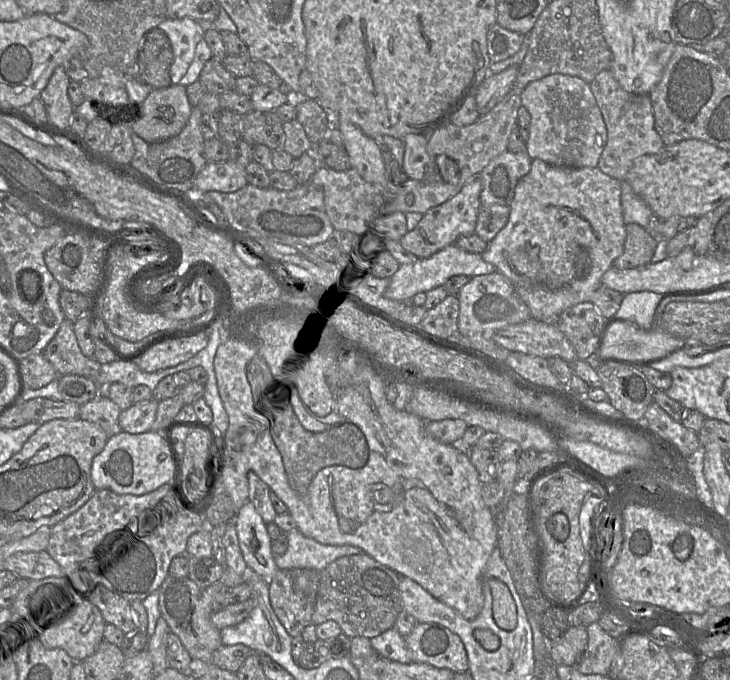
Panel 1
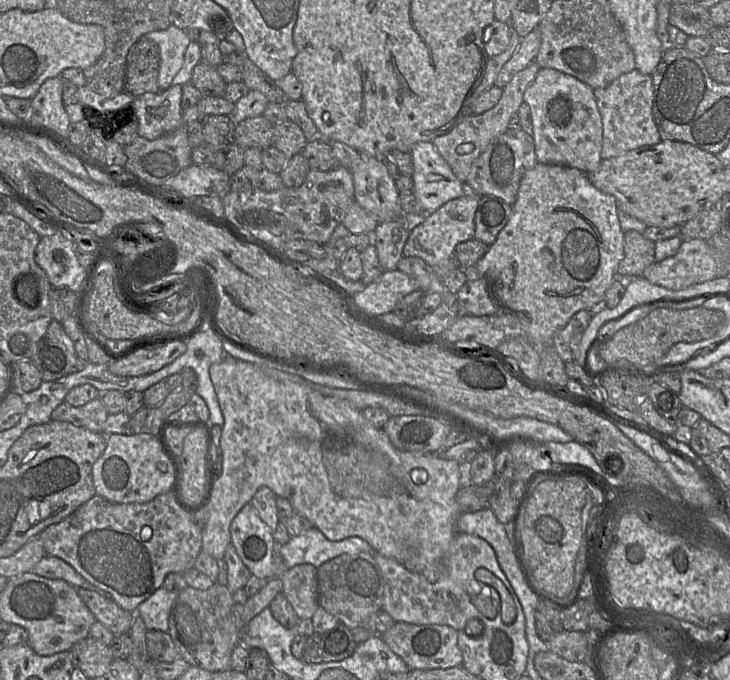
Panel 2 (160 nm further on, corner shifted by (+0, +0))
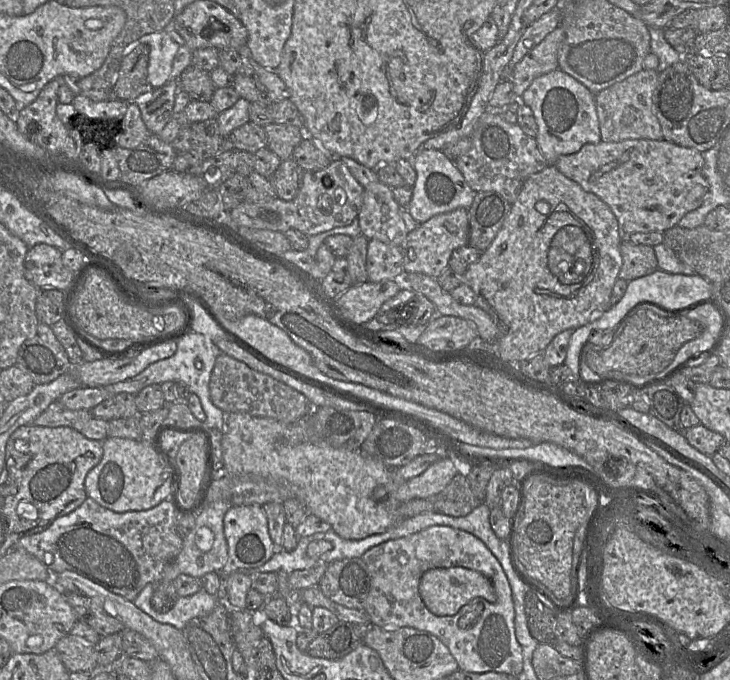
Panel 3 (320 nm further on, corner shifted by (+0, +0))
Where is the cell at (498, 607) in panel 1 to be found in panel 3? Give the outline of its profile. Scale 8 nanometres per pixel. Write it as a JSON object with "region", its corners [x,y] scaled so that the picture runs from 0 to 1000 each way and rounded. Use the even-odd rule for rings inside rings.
{"region":[[[629,832],[593,835],[581,841],[574,856],[574,874],[586,897],[597,906],[621,906],[652,878],[660,878],[673,887],[681,882],[670,850],[655,840]]]}

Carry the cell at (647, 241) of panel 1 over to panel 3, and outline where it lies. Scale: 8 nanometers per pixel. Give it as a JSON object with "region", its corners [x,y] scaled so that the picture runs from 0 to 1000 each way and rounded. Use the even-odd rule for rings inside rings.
{"region":[[[860,351],[851,357],[853,388],[848,409],[858,413],[893,403],[901,396],[896,363],[882,359],[867,359]]]}

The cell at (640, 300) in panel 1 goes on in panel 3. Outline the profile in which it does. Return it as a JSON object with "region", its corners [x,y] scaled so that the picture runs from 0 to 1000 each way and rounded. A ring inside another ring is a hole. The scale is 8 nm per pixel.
{"region":[[[900,396],[890,404],[881,406],[866,413],[860,413],[859,425],[852,440],[837,450],[819,469],[796,479],[785,487],[782,493],[775,526],[773,535],[781,541],[788,553],[793,553],[795,547],[795,525],[799,510],[804,506],[807,496],[816,487],[826,487],[821,484],[841,482],[853,469],[856,469],[866,454],[873,449],[892,444],[901,447],[923,459],[936,454],[952,444],[968,441],[975,435],[975,416],[958,403],[937,404],[921,403],[908,397]]]}

